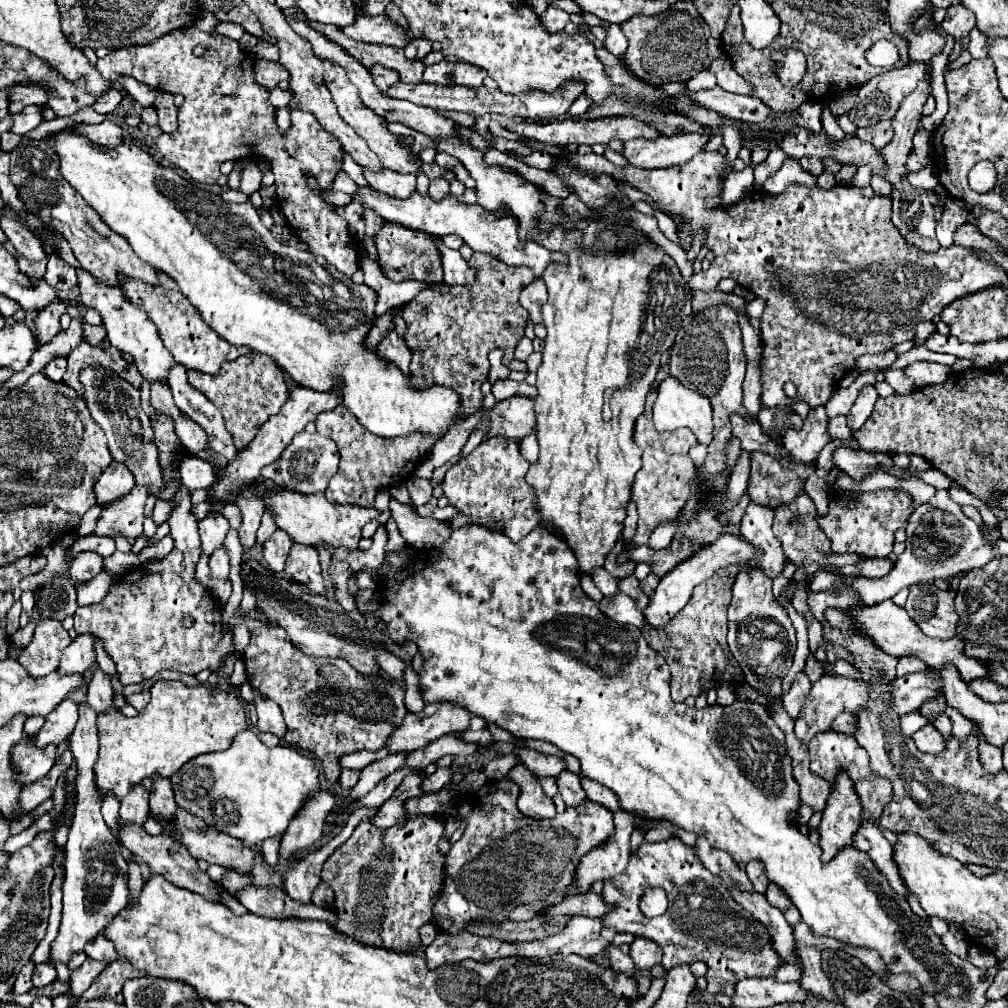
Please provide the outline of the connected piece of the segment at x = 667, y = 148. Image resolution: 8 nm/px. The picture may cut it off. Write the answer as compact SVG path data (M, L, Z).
M690 132L690 134L660 134L656 140L634 138L624 142L624 158L638 168L668 168L674 164L686 164L704 146L710 142L710 136Z

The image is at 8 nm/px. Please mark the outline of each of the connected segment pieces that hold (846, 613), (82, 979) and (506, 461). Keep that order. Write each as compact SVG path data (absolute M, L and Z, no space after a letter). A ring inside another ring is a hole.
M884 600L876 606L854 606L854 608L828 608L824 612L824 620L828 626L838 628L844 636L860 636L870 642L874 642L884 654L888 656L916 656L924 660L928 666L940 670L944 664L954 664L958 672L962 674L962 680L974 680L974 678L986 678L986 666L974 658L964 656L964 640L950 638L950 640L934 640L922 634L922 630L912 622L912 618L906 614L904 608L896 606L892 600Z
M86 958L86 962L72 972L72 980L70 980L70 992L72 992L72 996L80 996L84 990L88 990L90 984L94 982L94 978L102 970L104 970L104 964Z
M489 438L467 457L454 464L444 478L444 496L452 506L472 518L474 524L494 526L512 540L520 540L540 524L540 510L536 510L536 492L526 482L530 464L520 456L518 444L510 438Z

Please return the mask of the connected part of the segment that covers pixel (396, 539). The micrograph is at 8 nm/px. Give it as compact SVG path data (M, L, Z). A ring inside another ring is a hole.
M392 518L386 522L386 530L388 530L388 546L386 546L386 552L394 552L394 550L402 548L404 540L400 538L400 532L398 532L396 522Z

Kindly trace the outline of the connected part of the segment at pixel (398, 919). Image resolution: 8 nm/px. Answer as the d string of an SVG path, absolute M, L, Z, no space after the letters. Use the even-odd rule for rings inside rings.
M438 814L408 816L404 822L398 822L386 830L380 830L372 820L360 820L352 836L338 846L322 868L322 882L330 884L336 894L336 924L334 928L340 934L354 938L376 948L390 948L396 952L416 952L422 946L420 926L434 922L434 904L444 890L444 860L438 842L444 838L446 820Z

